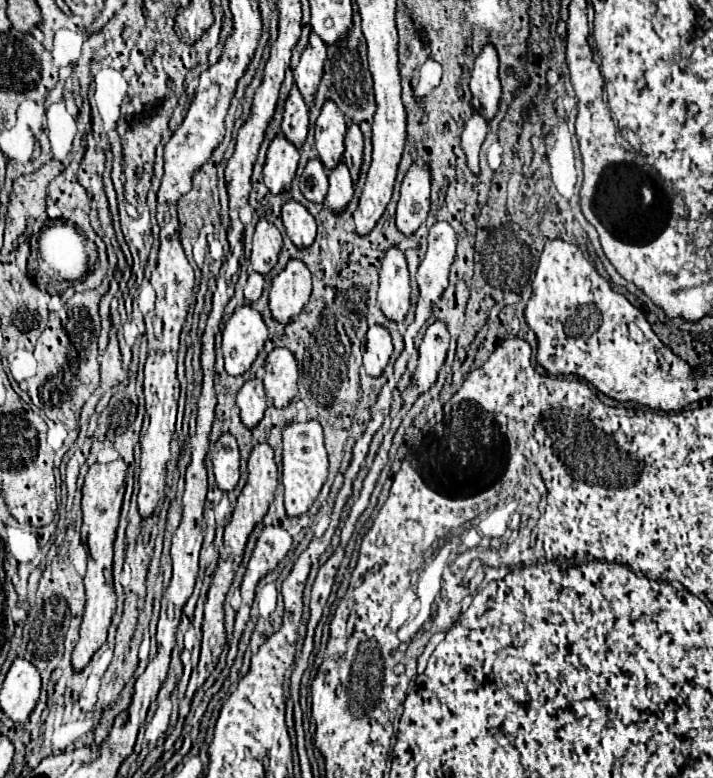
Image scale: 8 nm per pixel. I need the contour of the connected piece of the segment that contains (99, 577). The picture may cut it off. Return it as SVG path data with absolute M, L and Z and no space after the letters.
M122 458L90 466L84 486L82 486L82 538L88 546L88 570L84 574L86 588L86 608L84 620L80 626L80 640L72 652L72 668L74 672L82 672L90 662L94 652L106 642L106 632L116 610L116 594L112 584L112 544L116 538L116 528L120 520L120 506L124 498L124 482L126 482L126 464Z

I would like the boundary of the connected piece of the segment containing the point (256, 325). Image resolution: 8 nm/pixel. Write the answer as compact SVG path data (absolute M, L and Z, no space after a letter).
M242 306L226 322L222 334L222 352L226 360L226 372L230 376L240 376L250 370L252 362L258 358L264 342L268 338L268 328L258 310L252 306Z

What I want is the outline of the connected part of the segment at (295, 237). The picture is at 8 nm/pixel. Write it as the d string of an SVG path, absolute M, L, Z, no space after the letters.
M294 200L286 202L282 208L282 220L284 220L284 228L290 236L290 240L296 244L296 248L304 250L314 244L316 220L302 204L298 204Z

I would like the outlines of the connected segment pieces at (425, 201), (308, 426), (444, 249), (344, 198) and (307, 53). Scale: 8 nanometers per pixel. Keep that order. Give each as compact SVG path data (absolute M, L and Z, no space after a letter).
M412 164L402 182L400 200L396 208L396 228L406 236L414 234L428 218L428 210L430 210L430 168L426 164Z
M314 420L310 422L292 422L284 428L284 470L282 470L282 484L284 484L284 508L290 518L298 518L308 512L314 500L320 494L322 484L328 476L328 458L324 450L322 426Z
M438 222L438 224L434 224L430 228L426 258L420 262L418 272L416 272L416 282L420 286L420 300L416 304L416 320L406 330L406 340L412 342L412 338L418 334L418 330L422 328L422 324L426 324L428 318L432 316L434 304L440 300L442 292L448 288L448 274L450 274L450 266L454 264L454 260L456 260L456 232L452 230L450 224Z
M340 162L338 168L334 168L334 172L328 174L328 178L330 178L330 190L328 190L324 206L330 212L340 214L348 208L348 204L352 200L352 194L354 194L354 186L352 186L352 180L350 180L348 168Z
M310 34L308 46L304 48L302 58L294 70L294 82L308 108L314 106L314 96L316 96L318 84L322 80L324 60L326 60L326 44L322 44L322 40L318 40L318 36Z

